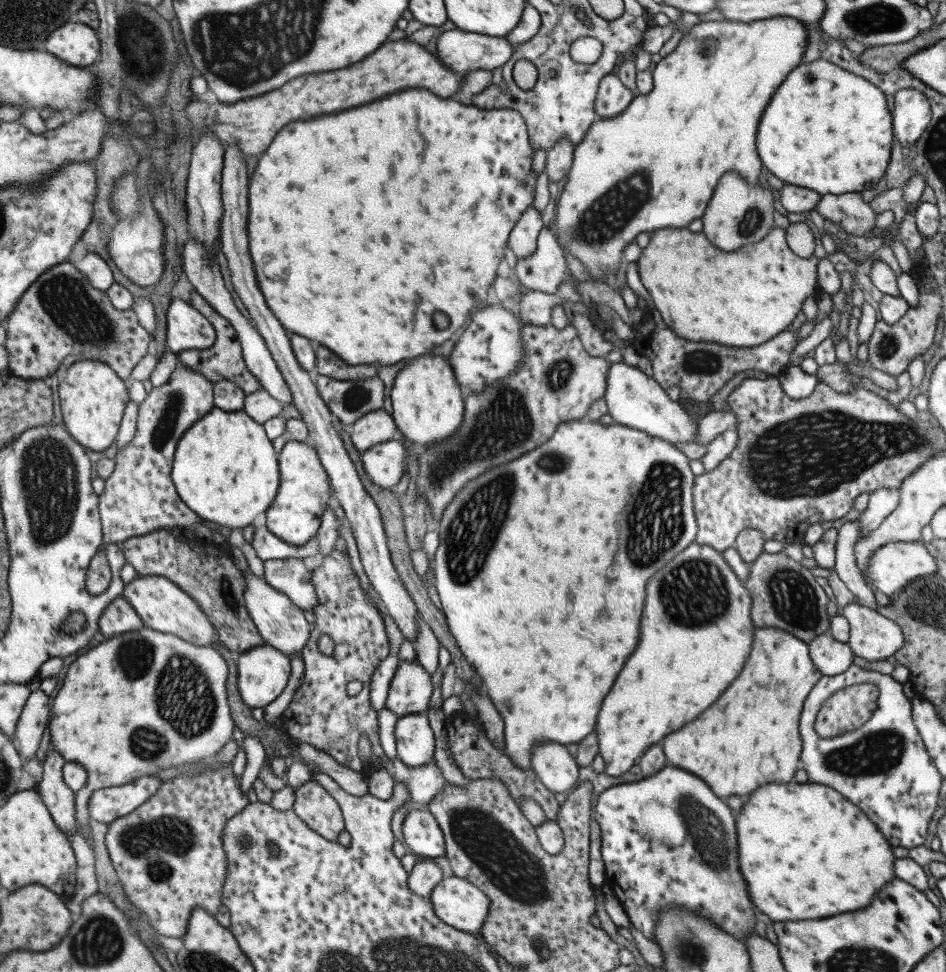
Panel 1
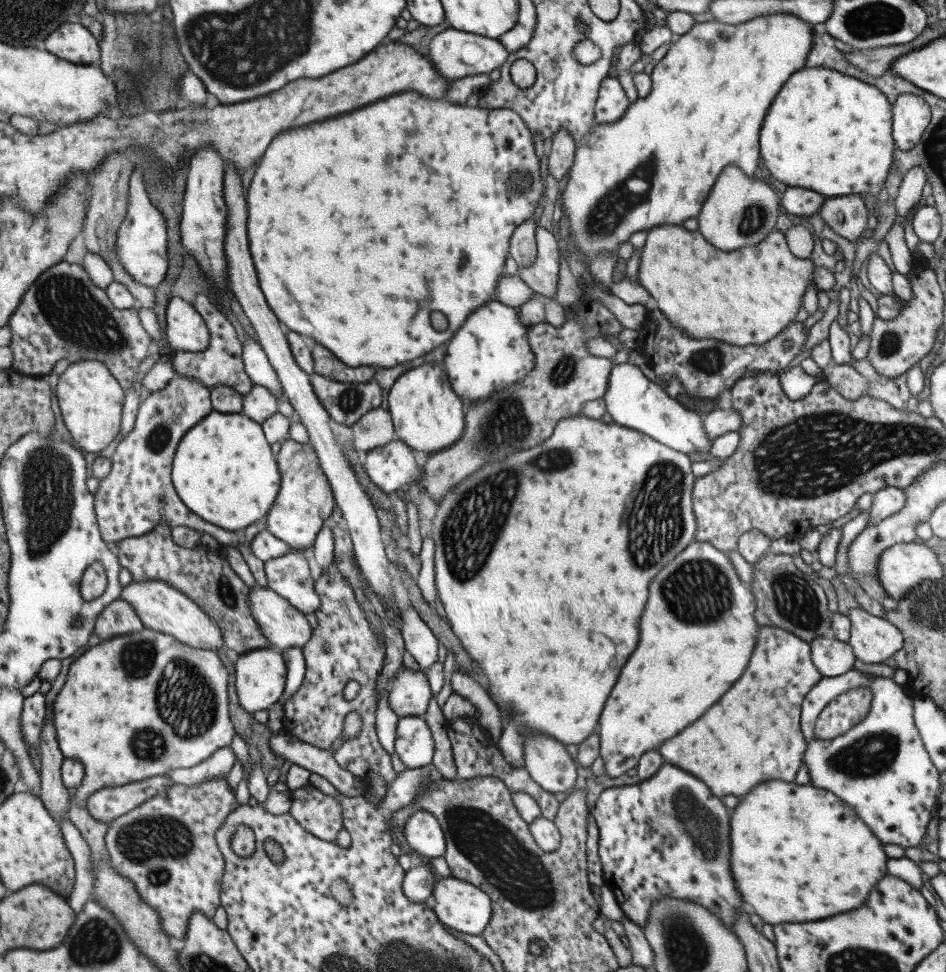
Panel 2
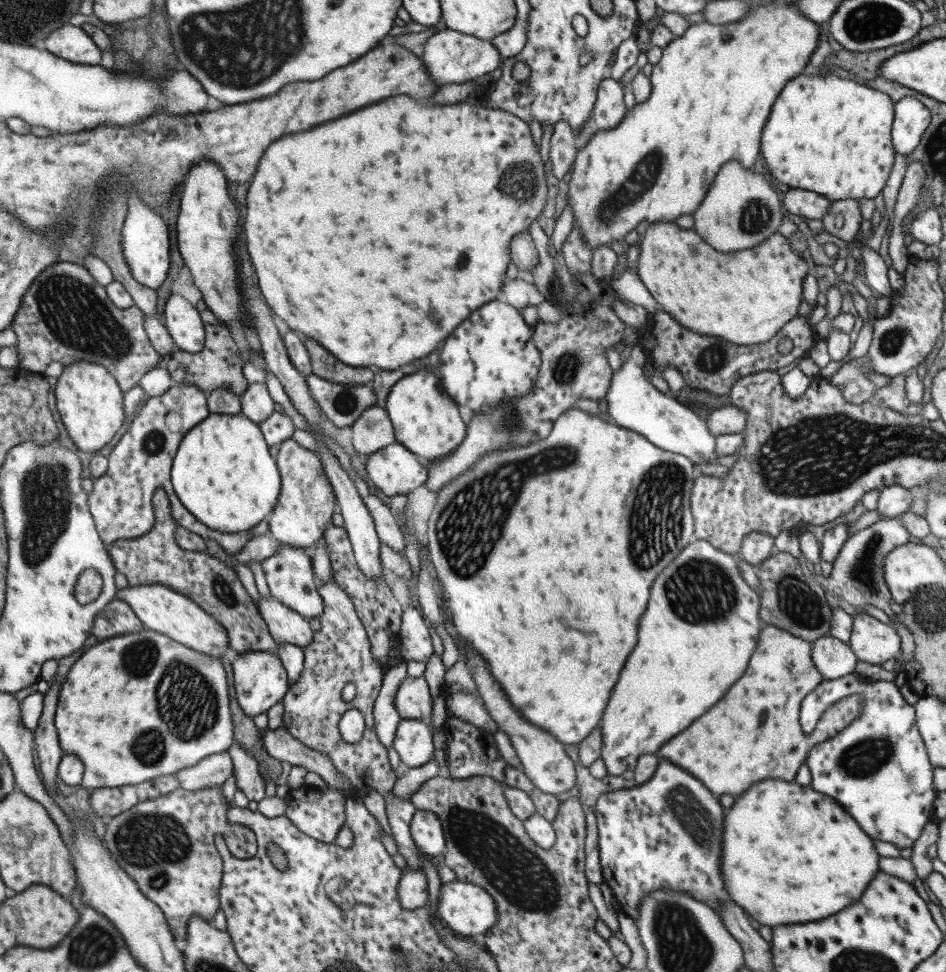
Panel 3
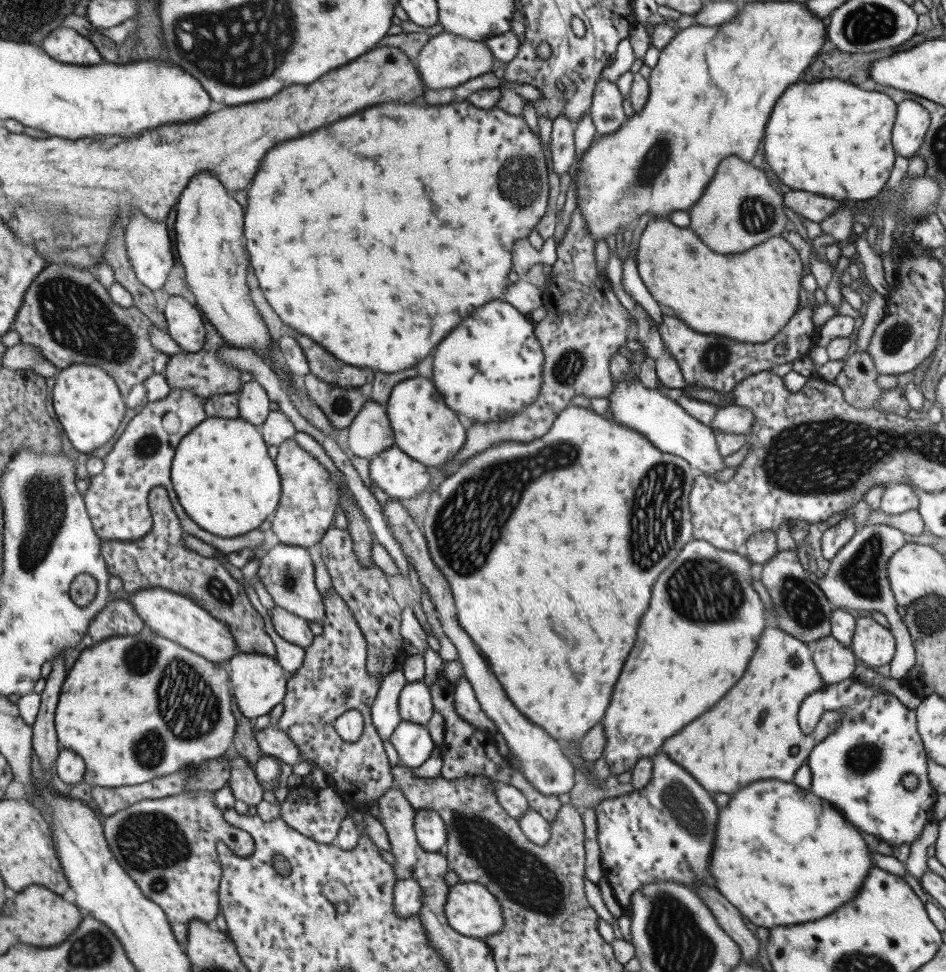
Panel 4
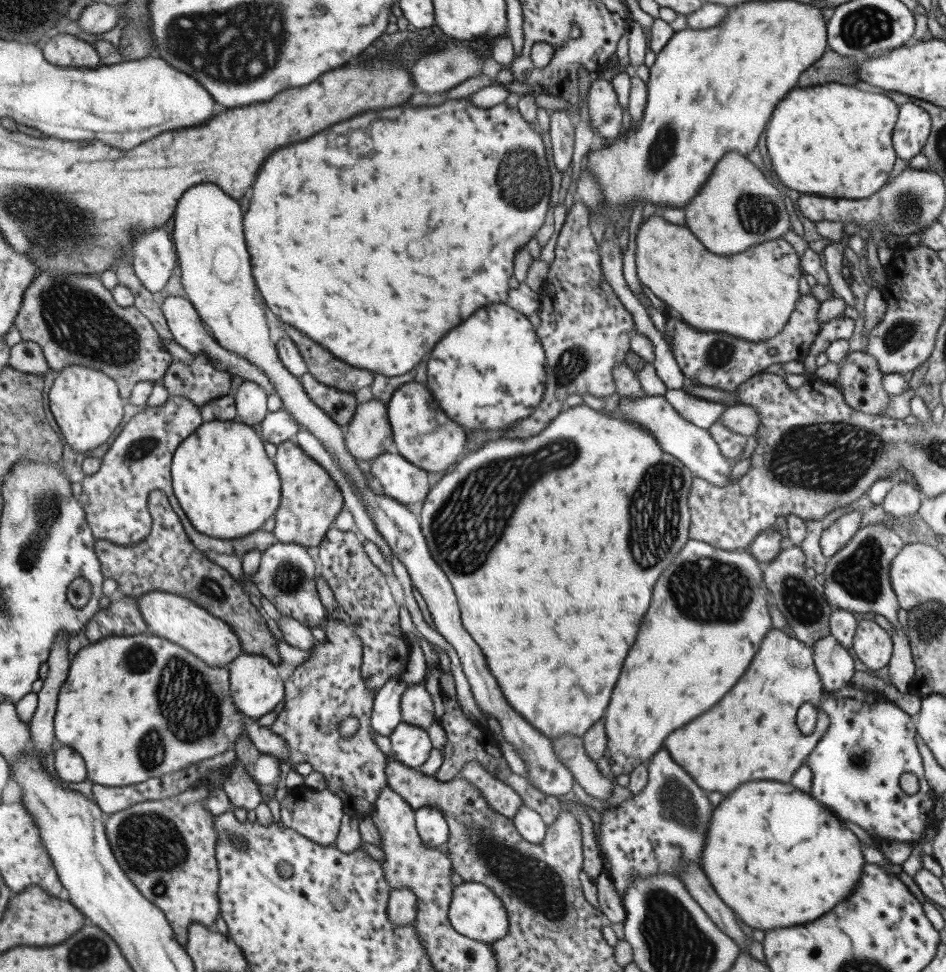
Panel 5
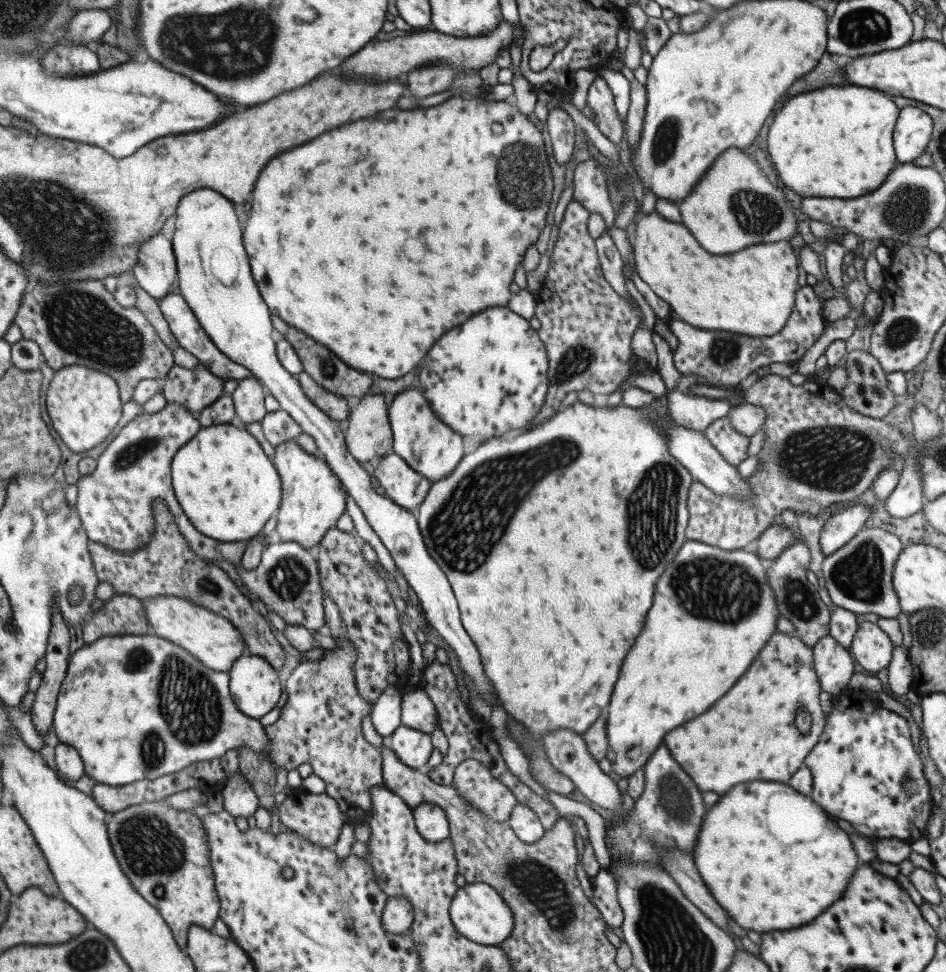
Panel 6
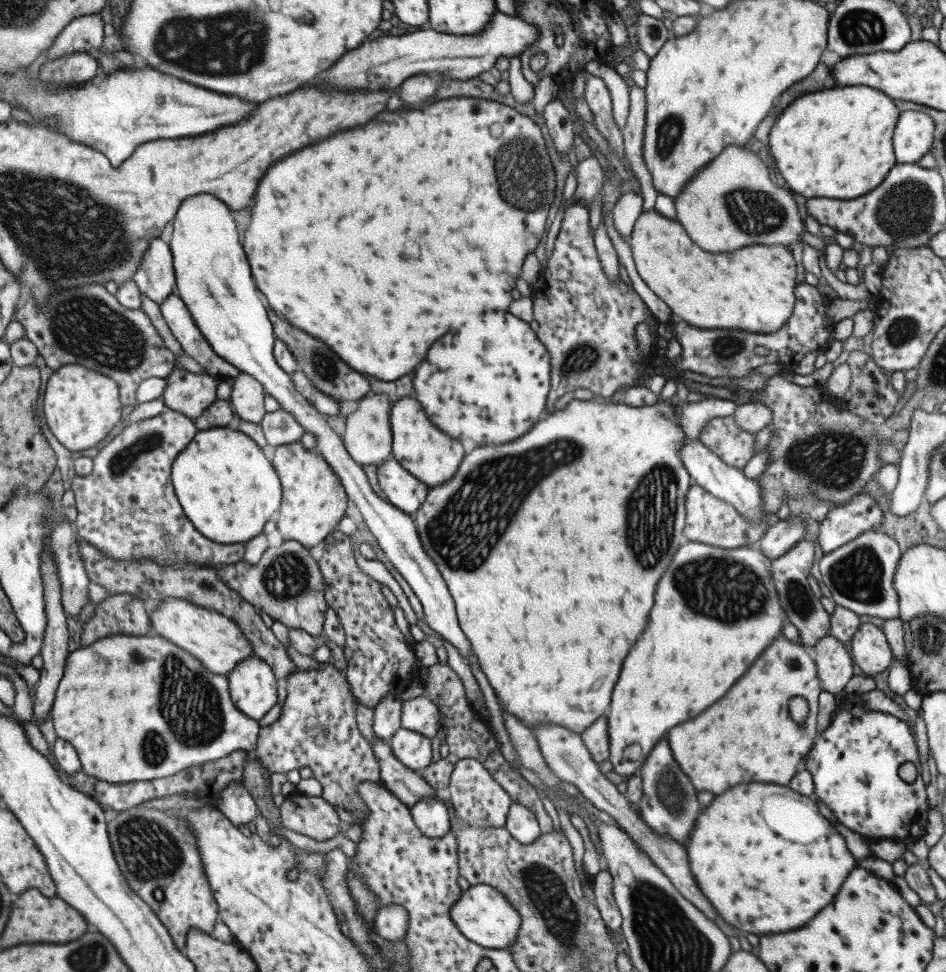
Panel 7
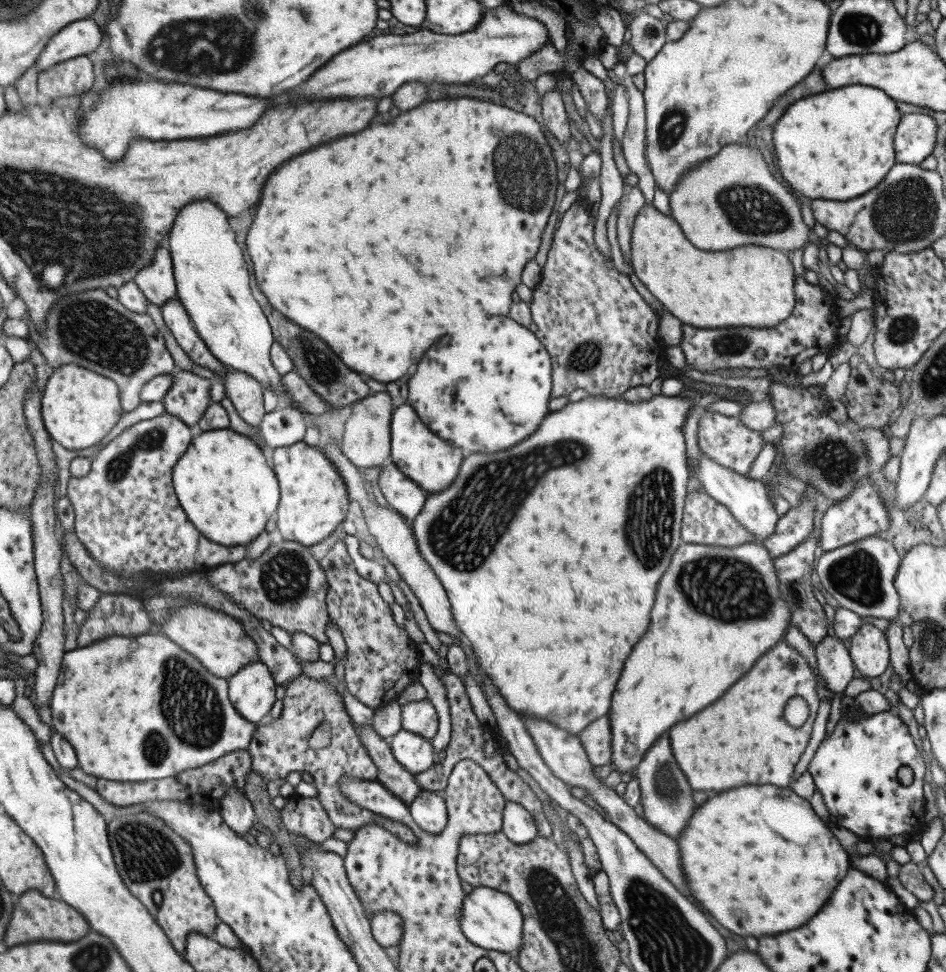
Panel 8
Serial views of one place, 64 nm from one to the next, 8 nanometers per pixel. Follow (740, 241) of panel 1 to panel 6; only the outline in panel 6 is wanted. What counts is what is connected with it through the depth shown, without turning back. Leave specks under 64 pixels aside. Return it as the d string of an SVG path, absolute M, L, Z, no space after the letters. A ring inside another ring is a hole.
M732 147L715 158L705 175L699 178L699 182L695 182L693 190L677 205L681 224L709 254L731 254L752 245L789 241L797 230L797 220L783 192L765 178L765 174L759 170L759 165L755 164L751 156L745 156L741 150Z

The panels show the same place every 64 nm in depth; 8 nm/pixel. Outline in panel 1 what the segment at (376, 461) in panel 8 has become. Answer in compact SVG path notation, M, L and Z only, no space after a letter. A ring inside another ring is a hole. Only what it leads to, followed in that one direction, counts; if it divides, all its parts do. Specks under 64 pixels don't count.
M383 409L364 414L350 425L350 441L360 452L367 450L375 443L395 438L396 434L396 426L391 415Z

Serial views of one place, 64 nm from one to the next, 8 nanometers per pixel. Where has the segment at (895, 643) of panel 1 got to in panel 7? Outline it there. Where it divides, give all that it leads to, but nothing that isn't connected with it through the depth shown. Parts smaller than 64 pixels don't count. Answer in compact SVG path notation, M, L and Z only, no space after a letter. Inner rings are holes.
M861 623L850 638L849 655L866 676L885 671L893 658L882 630L867 623Z

